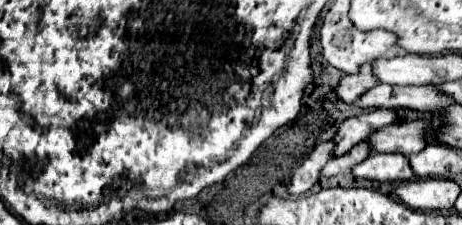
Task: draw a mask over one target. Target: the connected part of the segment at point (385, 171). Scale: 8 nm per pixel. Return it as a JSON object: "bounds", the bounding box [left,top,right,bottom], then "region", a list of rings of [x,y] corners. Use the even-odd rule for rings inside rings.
{"bounds":[351,154,415,182],"region":[[[371,154],[351,170],[357,178],[379,182],[407,182],[415,178],[409,158],[403,154]]]}

